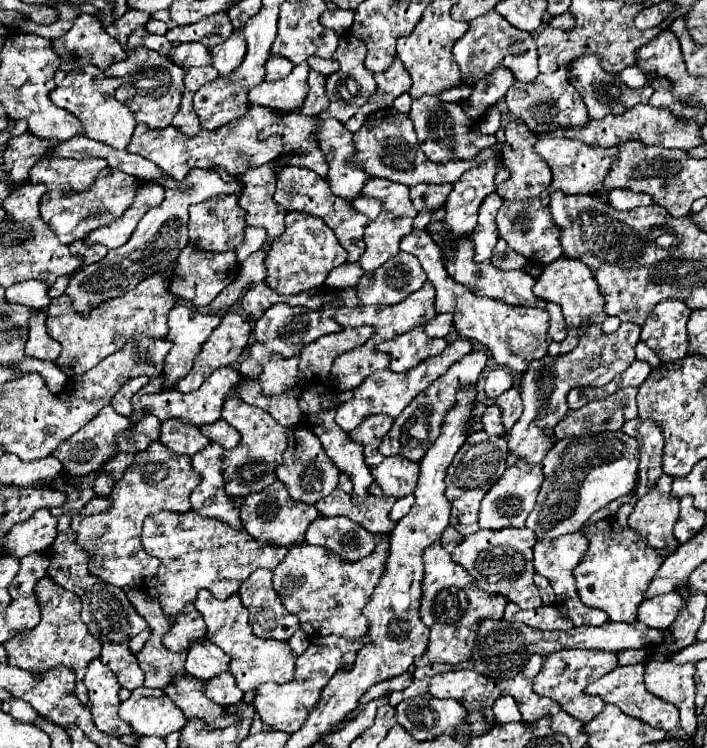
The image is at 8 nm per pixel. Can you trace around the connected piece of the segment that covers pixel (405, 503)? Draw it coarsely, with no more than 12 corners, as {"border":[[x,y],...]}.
{"border":[[414,495],[396,499],[390,519],[400,521],[412,507]]}

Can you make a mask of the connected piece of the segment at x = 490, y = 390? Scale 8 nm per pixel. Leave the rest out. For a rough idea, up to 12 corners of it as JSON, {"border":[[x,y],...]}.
{"border":[[498,367],[486,377],[486,397],[512,389],[510,369]]}

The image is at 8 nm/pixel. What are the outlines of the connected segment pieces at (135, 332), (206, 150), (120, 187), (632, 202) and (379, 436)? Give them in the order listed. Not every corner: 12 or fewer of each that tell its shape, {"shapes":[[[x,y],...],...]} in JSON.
{"shapes":[[[156,273],[80,315],[52,299],[56,365],[76,377],[140,333],[164,337],[178,297]],[[252,105],[240,121],[184,137],[136,125],[128,153],[182,181],[190,169],[230,175],[280,155],[258,131],[284,113]],[[106,167],[90,189],[58,187],[40,215],[64,245],[132,207],[140,179]],[[614,189],[608,203],[628,211],[652,205],[652,197],[630,189]],[[368,417],[348,433],[350,441],[364,445],[366,463],[380,465],[378,451],[394,421]]]}

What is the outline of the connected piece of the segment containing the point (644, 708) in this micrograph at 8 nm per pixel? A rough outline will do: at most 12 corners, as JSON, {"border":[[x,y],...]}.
{"border":[[644,665],[616,667],[584,693],[654,729],[672,731],[674,705],[644,687]]}

